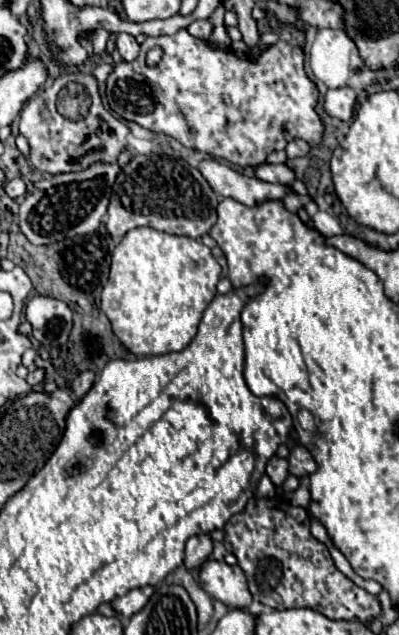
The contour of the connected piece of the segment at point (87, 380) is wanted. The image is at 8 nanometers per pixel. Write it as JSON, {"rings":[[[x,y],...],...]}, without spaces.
{"rings":[[[83,372],[83,374],[79,374],[79,376],[71,382],[71,390],[73,390],[79,398],[83,398],[83,396],[91,390],[93,382],[95,382],[95,372]]]}

